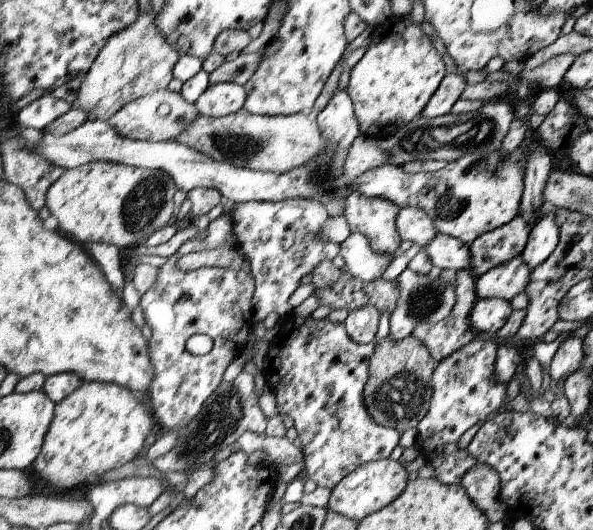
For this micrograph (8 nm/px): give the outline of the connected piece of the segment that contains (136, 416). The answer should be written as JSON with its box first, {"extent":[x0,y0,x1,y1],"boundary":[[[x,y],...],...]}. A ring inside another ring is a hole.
{"extent":[33,382,152,494],"boundary":[[[84,382],[76,392],[57,403],[56,413],[53,425],[45,437],[45,444],[42,445],[41,455],[33,465],[34,473],[40,480],[48,481],[56,489],[64,489],[66,494],[78,485],[93,482],[102,473],[120,468],[140,455],[144,439],[152,427],[152,417],[142,407],[142,403],[130,393],[130,389],[116,383]]]}

